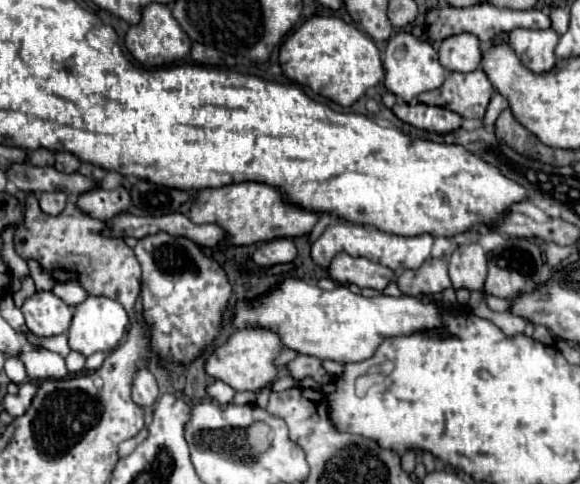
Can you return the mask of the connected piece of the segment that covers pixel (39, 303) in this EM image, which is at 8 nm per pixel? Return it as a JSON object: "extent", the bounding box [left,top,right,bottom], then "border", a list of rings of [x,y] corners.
{"extent":[21,290,73,336],"border":[[[51,290],[35,292],[31,298],[27,298],[23,302],[21,312],[23,312],[25,324],[31,328],[31,332],[35,332],[39,336],[63,334],[63,332],[67,332],[67,328],[73,320],[73,308],[67,306]]]}

